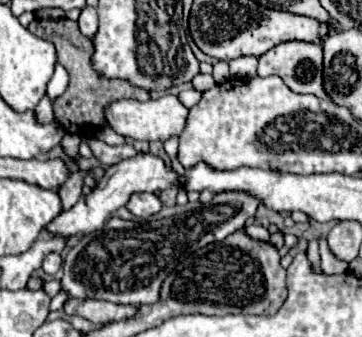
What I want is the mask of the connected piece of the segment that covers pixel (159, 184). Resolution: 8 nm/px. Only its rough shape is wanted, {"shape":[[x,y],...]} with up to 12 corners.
{"shape":[[138,154],[106,170],[46,232],[80,238],[102,230],[130,194],[176,184],[158,156]]}

